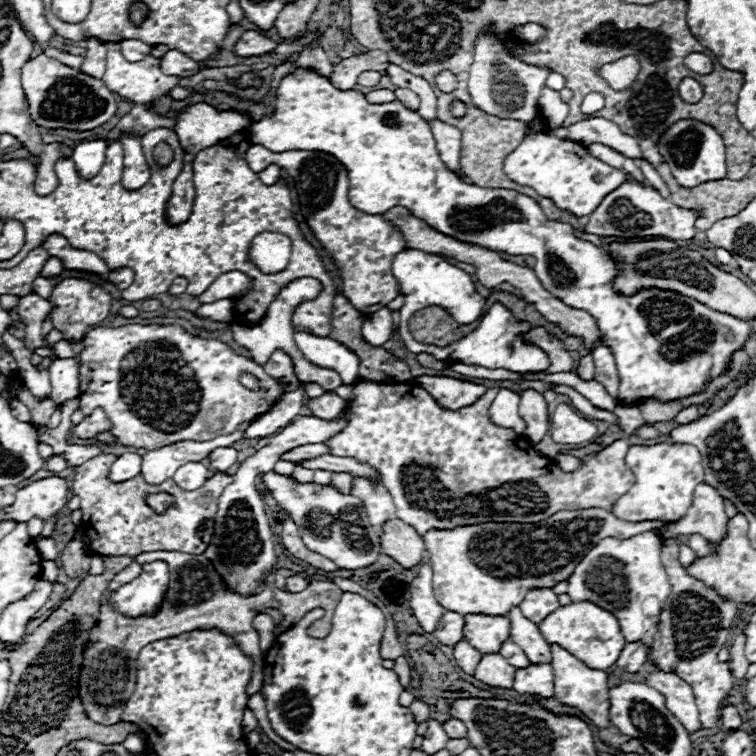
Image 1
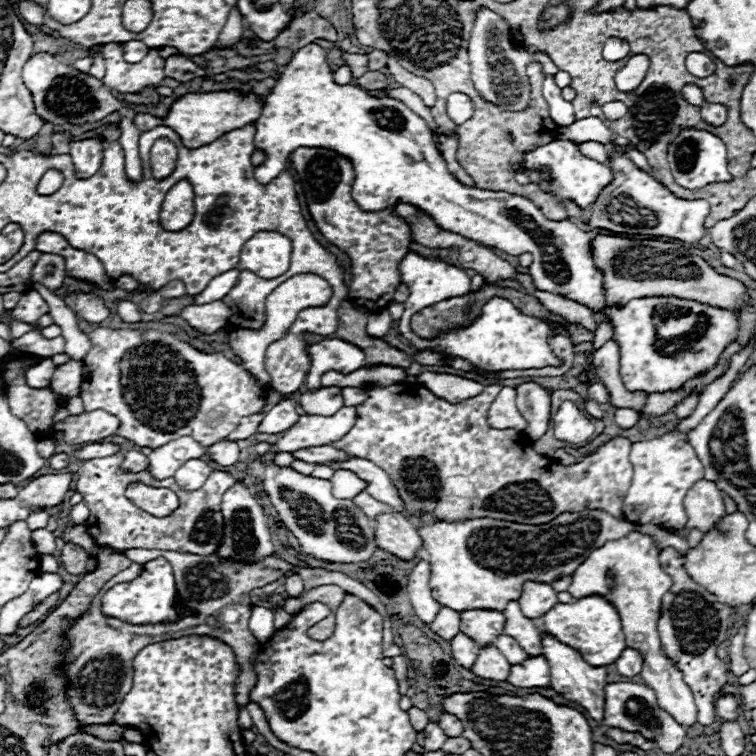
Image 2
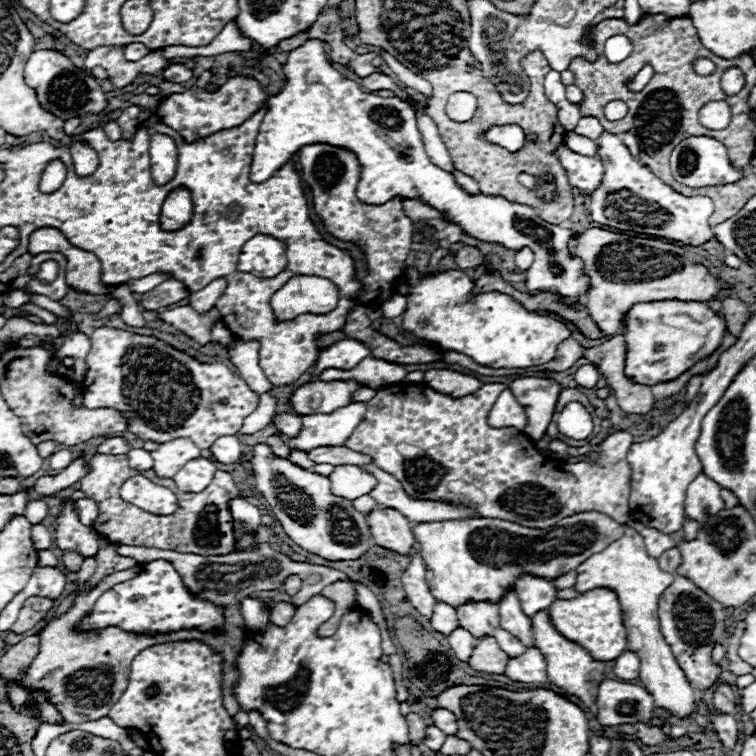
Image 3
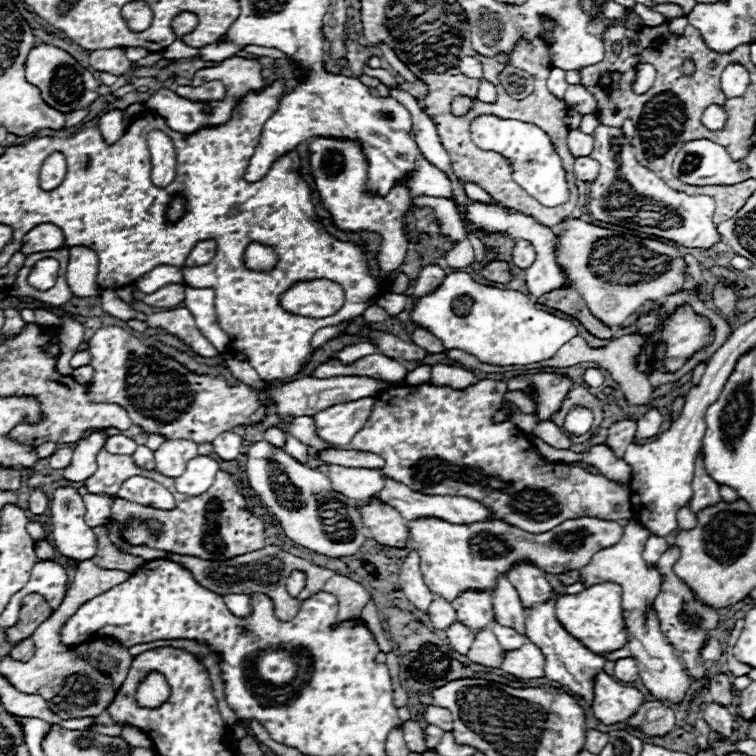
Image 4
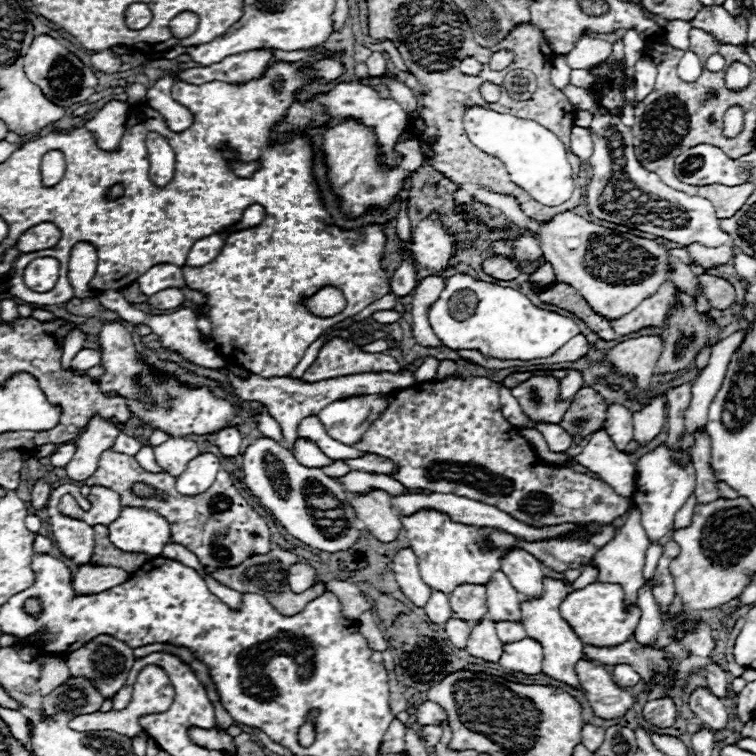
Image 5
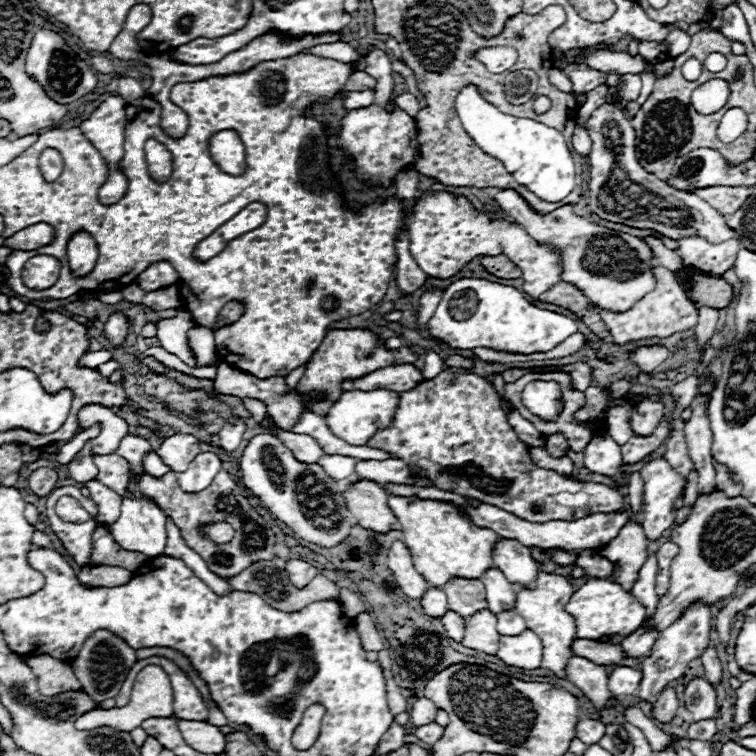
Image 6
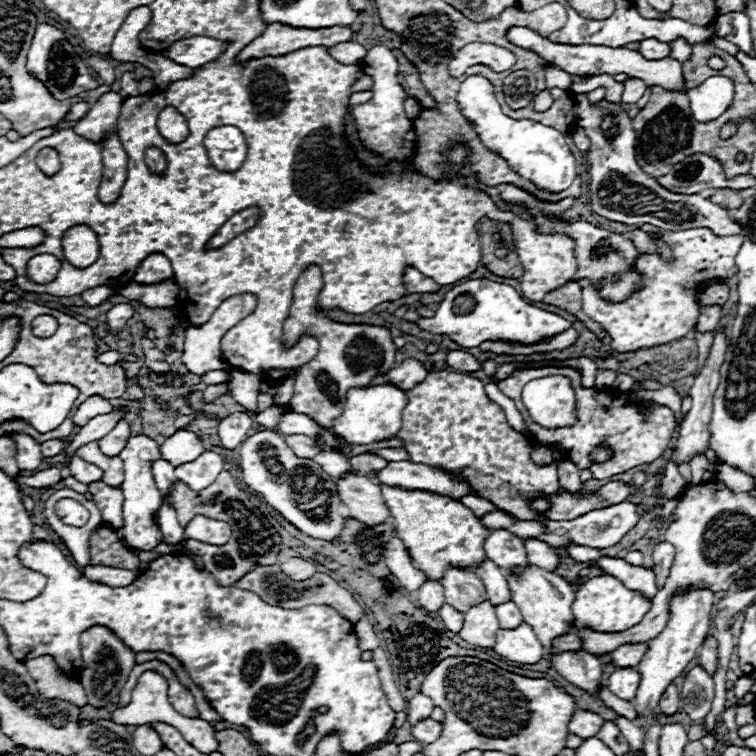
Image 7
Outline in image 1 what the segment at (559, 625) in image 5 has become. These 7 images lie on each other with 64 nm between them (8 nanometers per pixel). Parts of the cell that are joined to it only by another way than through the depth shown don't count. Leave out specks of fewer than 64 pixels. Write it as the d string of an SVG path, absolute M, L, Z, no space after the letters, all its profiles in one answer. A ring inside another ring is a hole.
M560 646L552 648L552 668L554 668L554 682L556 682L556 700L564 706L580 710L596 728L608 728L610 726L610 698L608 698L608 682L606 672L592 670L586 664L582 664L578 658L574 658L570 652L566 652Z

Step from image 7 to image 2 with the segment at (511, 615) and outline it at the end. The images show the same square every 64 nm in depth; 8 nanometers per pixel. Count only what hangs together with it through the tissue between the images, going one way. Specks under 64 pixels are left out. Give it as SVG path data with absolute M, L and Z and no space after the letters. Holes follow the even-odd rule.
M500 634L500 636L498 636L496 646L500 648L500 652L504 652L504 656L506 656L506 660L508 660L510 664L522 664L522 662L528 658L528 654L520 648L520 644L516 644L516 640L512 640L512 638L506 636L506 634Z

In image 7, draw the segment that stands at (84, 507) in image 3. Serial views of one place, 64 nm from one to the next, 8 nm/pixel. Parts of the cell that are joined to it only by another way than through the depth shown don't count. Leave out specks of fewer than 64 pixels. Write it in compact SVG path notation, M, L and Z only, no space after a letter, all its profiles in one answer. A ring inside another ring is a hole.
M94 482L88 486L88 492L92 494L92 500L100 508L102 522L108 524L110 528L122 526L122 490L120 488L110 488L104 482Z

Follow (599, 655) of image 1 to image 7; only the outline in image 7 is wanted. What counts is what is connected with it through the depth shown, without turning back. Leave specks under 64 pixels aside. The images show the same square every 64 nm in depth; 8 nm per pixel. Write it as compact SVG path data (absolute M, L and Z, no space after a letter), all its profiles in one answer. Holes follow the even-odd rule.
M606 574L606 576L596 576L584 582L576 590L576 596L570 608L576 618L576 628L590 628L594 632L624 632L640 624L640 620L650 610L650 602L638 596L636 592L628 590L618 578Z

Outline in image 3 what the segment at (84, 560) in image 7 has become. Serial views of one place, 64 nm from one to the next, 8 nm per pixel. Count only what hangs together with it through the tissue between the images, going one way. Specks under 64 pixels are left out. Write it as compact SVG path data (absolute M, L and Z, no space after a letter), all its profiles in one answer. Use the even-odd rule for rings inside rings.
M72 500L60 512L58 530L56 530L54 540L62 550L76 550L84 558L96 556L96 552L98 552L98 536L96 536L96 532L92 532L90 526L80 524L78 516L74 514Z

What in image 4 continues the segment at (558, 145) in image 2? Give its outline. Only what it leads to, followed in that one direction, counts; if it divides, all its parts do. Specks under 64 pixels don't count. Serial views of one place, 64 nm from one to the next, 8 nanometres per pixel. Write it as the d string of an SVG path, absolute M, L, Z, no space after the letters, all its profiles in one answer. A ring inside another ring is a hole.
M590 156L574 158L574 178L576 180L592 184L598 178L598 170L600 170L600 164L596 160L592 160Z

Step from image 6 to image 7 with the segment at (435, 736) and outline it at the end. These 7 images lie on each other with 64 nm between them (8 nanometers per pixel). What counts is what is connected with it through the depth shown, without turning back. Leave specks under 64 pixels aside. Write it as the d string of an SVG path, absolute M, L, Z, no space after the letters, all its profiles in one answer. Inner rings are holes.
M432 718L422 720L420 724L412 726L414 740L418 740L422 744L432 744L440 734L442 734L442 724L436 722L436 720L432 720Z

